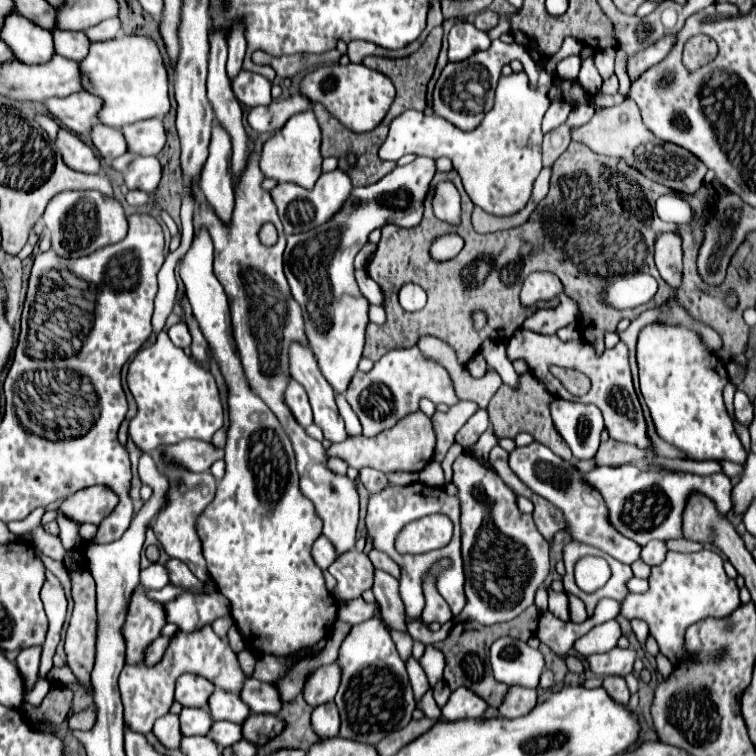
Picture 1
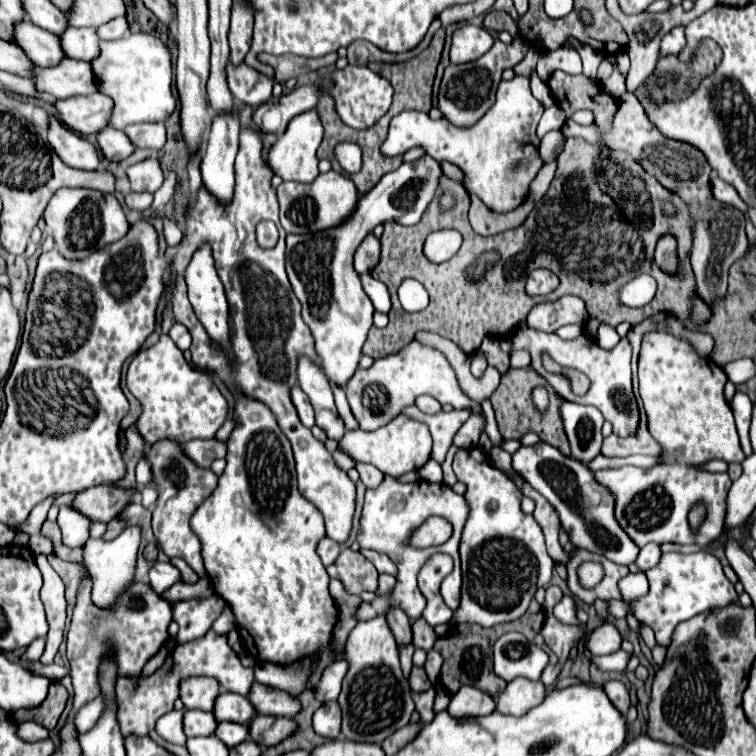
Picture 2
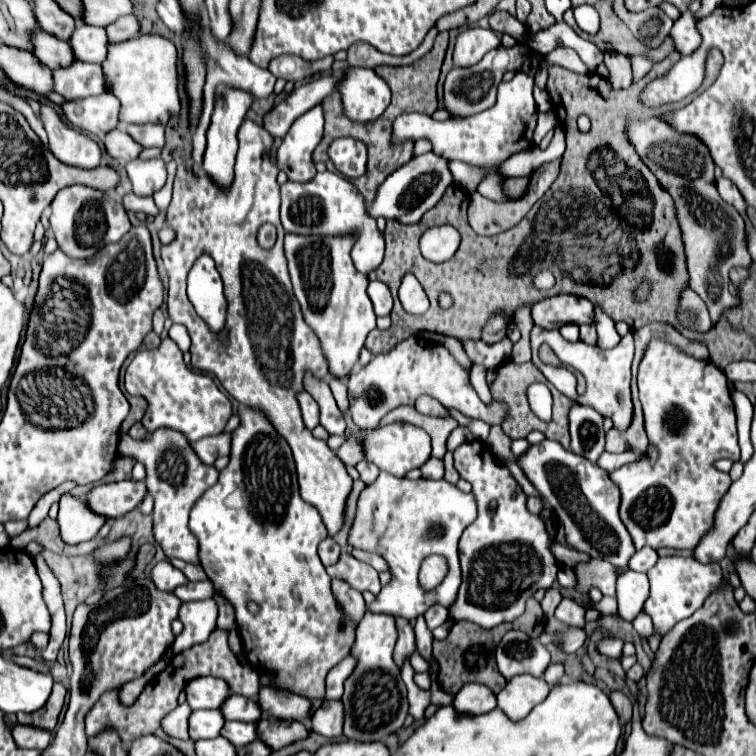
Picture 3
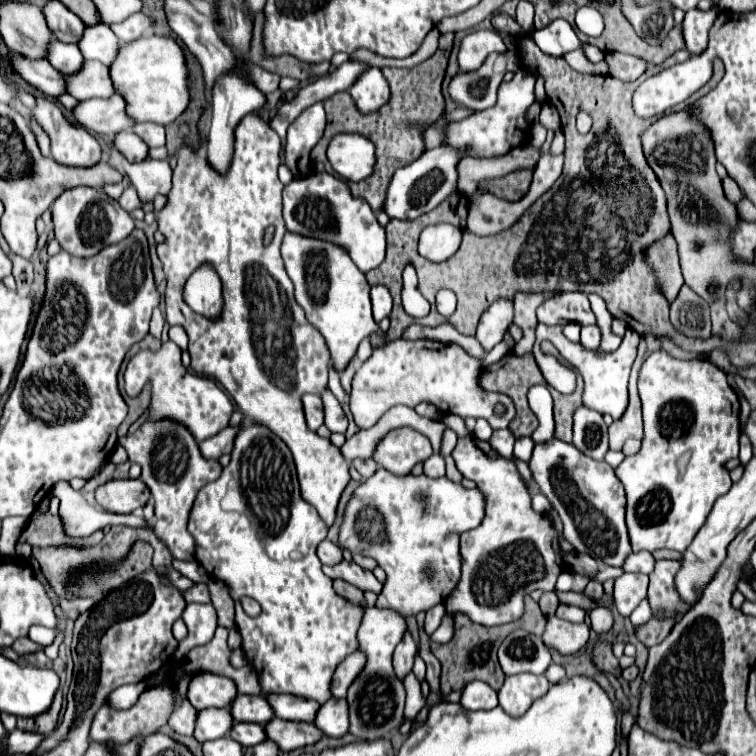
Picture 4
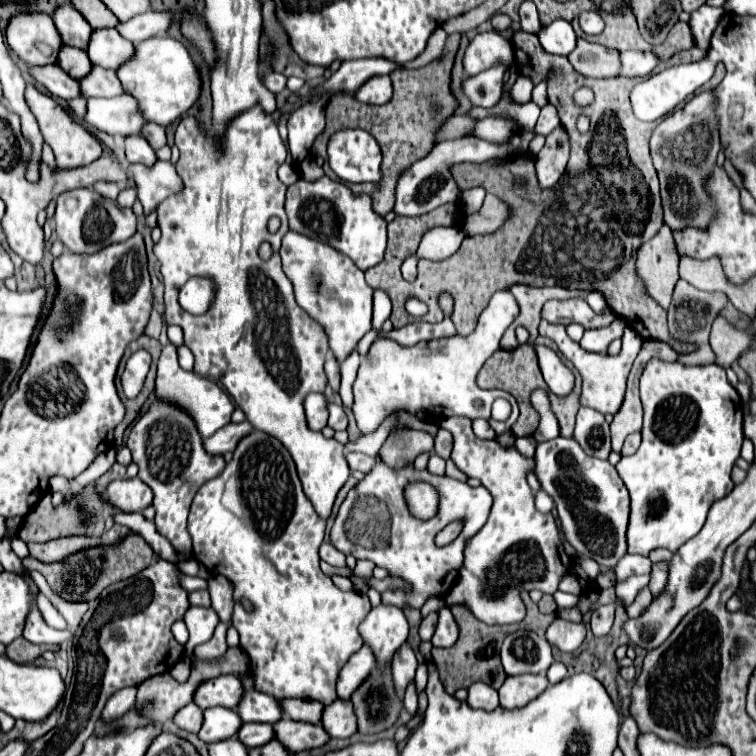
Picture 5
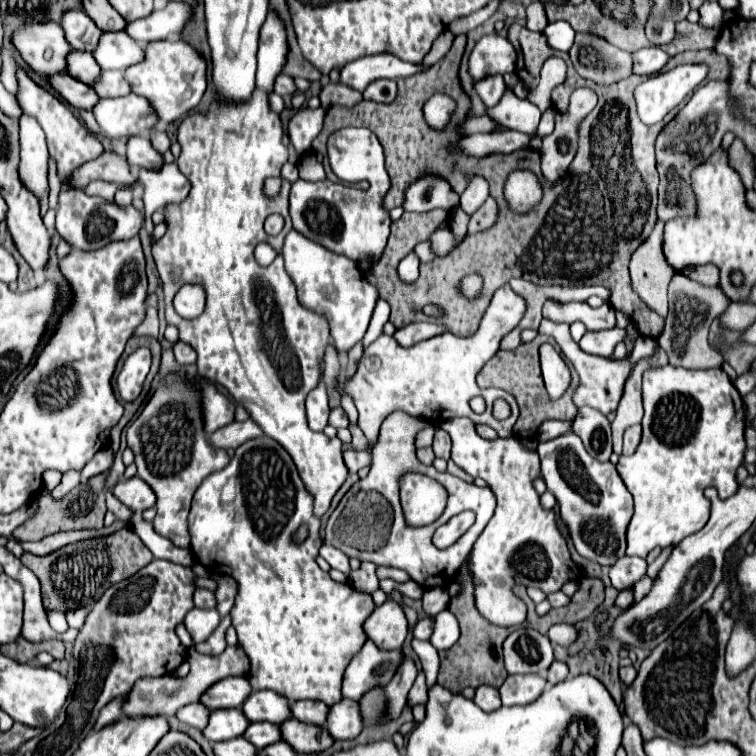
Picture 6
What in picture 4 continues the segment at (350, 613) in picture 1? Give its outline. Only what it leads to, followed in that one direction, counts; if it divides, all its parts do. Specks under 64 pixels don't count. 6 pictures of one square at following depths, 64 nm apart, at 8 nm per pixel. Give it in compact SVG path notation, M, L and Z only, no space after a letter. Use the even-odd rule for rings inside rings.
M378 466L376 474L356 488L354 498L354 510L348 508L344 514L338 544L352 554L374 558L388 572L388 586L380 592L376 606L396 608L402 616L410 616L444 602L460 578L460 534L484 520L484 494L478 488L468 490L446 476L396 476ZM376 508L384 518L384 532L376 532Z

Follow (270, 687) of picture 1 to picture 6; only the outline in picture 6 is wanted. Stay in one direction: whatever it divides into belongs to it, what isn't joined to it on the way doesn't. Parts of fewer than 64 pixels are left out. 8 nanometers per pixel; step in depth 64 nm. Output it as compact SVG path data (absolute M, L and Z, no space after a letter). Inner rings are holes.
M300 700L300 702L292 704L292 718L324 726L326 718L328 718L328 710L330 710L330 706L326 706L320 700Z

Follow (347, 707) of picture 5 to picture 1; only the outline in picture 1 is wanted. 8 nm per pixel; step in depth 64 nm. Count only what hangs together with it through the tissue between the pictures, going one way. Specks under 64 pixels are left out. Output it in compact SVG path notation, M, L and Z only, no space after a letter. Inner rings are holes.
M334 702L316 706L312 712L312 728L320 738L334 738L340 730L340 716Z

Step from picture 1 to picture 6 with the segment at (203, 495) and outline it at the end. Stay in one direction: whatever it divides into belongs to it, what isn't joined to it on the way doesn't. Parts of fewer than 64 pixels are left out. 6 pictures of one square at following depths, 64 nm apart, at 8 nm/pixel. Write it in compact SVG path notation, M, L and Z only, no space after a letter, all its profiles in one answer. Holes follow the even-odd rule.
M194 370L172 372L160 380L158 388L146 402L140 416L128 424L126 442L136 456L138 476L150 484L156 494L156 518L154 530L172 540L180 548L190 546L188 534L188 512L190 502L200 486L200 482L224 468L230 462L230 456L222 448L212 448L204 434L204 412L202 412L202 394L200 382L204 382ZM166 472L166 474L158 474Z

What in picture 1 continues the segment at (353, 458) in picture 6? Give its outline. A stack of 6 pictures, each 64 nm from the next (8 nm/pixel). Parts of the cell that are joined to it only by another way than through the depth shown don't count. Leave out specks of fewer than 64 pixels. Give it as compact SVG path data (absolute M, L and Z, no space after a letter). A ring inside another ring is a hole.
M360 468L360 482L368 488L368 492L380 492L382 488L386 488L388 478L384 472L374 470L374 468Z

